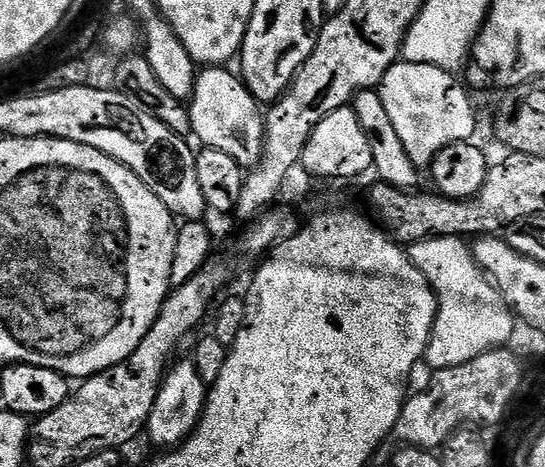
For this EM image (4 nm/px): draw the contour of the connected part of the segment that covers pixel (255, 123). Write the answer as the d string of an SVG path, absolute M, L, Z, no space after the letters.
M208 66L197 75L188 104L192 136L200 139L199 143L203 147L222 150L222 154L230 154L234 162L251 170L264 152L265 113L260 101L245 86L243 79L235 71L232 73L228 70L224 66Z

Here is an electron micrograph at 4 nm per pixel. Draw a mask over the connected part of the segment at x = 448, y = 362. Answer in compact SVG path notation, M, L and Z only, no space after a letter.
M433 236L431 240L411 245L410 255L412 263L428 279L436 292L436 321L432 327L432 337L426 353L426 364L429 364L429 369L462 366L462 362L470 362L483 352L490 352L505 343L504 331L507 330L508 324L504 319L510 316L510 309L500 296L496 285L472 255L471 247L461 237Z

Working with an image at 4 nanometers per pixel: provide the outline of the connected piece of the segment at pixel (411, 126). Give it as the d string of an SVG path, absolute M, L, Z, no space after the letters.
M397 62L386 70L378 89L382 106L386 106L386 114L398 138L402 138L402 146L406 146L406 154L417 166L431 165L432 160L446 146L459 140L472 140L476 132L476 112L472 109L472 100L468 97L469 89L455 80L453 73L447 68L439 68L433 64L409 64Z

